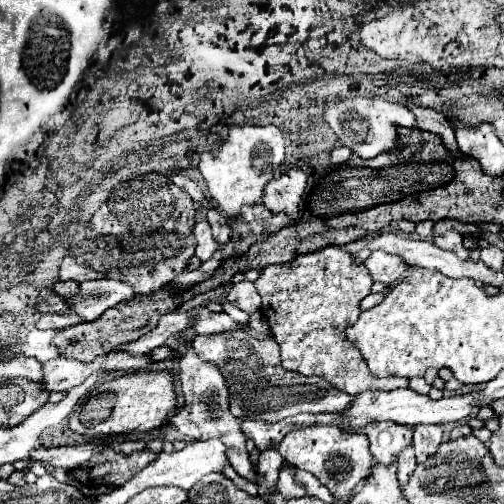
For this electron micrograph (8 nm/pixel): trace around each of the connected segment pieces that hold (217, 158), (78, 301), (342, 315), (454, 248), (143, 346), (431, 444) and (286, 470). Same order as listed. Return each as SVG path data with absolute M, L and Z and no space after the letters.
M231 126L229 138L221 146L221 150L211 156L203 154L199 162L199 170L207 182L211 200L215 206L229 218L239 216L241 206L261 204L265 186L281 174L279 158L285 158L285 146L281 130L275 126Z
M103 278L93 282L81 282L81 292L77 296L71 296L69 304L71 312L75 312L83 322L89 322L101 316L107 308L113 308L133 296L135 292L131 290L131 286L125 286L125 282Z
M339 246L299 254L287 264L267 266L255 286L263 296L261 312L269 318L273 338L281 348L281 364L285 370L293 370L303 376L323 376L337 390L347 394L409 386L409 378L373 378L365 360L357 354L357 348L345 342L343 330L359 318L359 302L373 286L364 263L355 264L354 255Z
M449 230L449 232L441 234L441 236L435 236L433 242L435 242L439 248L443 248L443 250L451 250L451 252L455 252L461 260L469 260L469 252L465 250L465 246L463 246L463 238L461 238L459 232Z
M171 312L171 314L165 314L151 332L143 334L135 342L119 346L119 348L129 350L129 354L147 354L153 348L163 346L169 338L181 336L181 332L185 332L189 326L191 326L189 312Z
M429 424L429 426L415 426L415 436L413 436L413 450L417 464L427 462L439 448L441 444L441 426Z
M283 464L281 476L279 476L279 482L277 482L279 494L281 494L283 498L287 498L287 500L289 500L289 498L299 498L299 496L305 494L303 486L293 480L293 472L295 472L295 470L293 470L289 464Z

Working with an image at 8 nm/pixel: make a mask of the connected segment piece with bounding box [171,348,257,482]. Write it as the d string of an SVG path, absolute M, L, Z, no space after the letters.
M189 348L187 354L179 362L179 382L181 382L181 394L185 398L185 406L181 410L177 410L171 418L173 424L177 426L177 430L187 440L207 440L207 438L221 440L225 446L229 446L233 450L229 462L235 468L235 472L239 476L255 482L257 472L251 466L249 454L245 450L247 438L241 432L241 422L237 422L237 418L233 418L229 412L229 390L225 386L221 372L217 370L217 366L213 366L211 362L201 362L197 358L197 354L193 354L193 350Z

